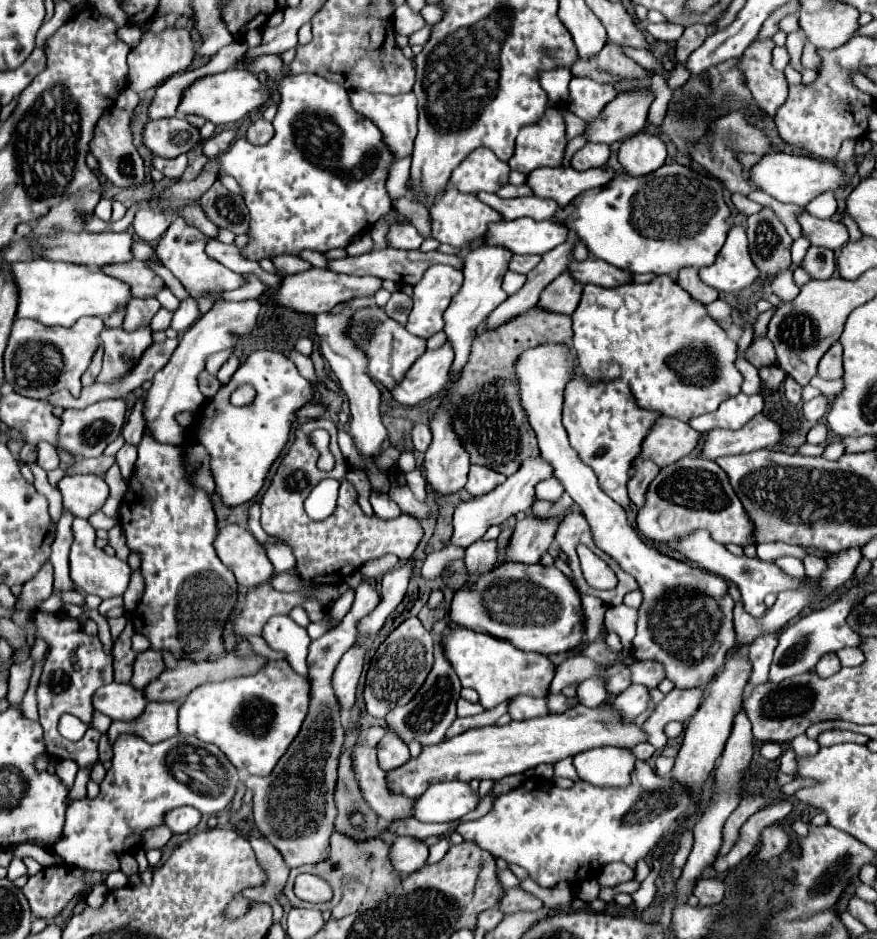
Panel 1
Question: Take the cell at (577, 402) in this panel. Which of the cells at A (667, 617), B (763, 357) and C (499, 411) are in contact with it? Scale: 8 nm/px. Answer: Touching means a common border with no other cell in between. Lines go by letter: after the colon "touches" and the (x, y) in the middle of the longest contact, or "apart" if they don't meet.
A: touches (577, 452)
B: apart
C: apart

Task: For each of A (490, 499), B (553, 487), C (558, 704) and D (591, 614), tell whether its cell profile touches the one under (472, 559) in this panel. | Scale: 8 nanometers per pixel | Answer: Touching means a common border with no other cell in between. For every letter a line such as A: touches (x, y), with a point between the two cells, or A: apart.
A: touches (473, 541)
B: apart
C: apart
D: apart

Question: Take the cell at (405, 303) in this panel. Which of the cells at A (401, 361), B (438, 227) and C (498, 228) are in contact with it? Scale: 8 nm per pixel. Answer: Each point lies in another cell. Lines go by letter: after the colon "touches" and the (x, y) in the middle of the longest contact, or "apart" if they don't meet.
A: touches (392, 318)
B: apart
C: apart

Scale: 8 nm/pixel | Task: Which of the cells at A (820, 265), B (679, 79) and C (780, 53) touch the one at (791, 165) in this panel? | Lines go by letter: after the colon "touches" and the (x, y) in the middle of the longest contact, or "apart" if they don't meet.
A: apart
B: apart
C: apart

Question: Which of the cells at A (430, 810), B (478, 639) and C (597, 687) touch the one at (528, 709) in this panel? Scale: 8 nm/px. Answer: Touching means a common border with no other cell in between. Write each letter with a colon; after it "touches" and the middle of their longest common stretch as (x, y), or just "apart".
A: apart
B: touches (529, 696)
C: apart

